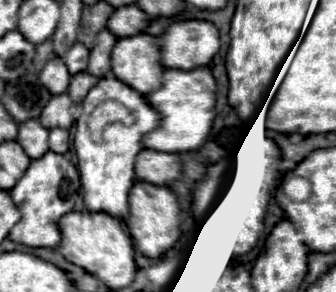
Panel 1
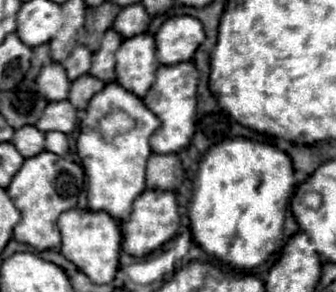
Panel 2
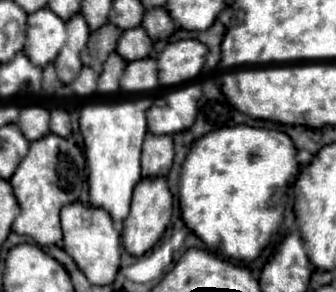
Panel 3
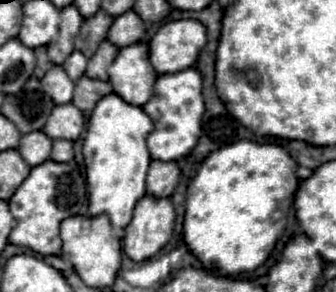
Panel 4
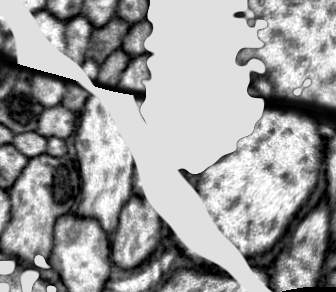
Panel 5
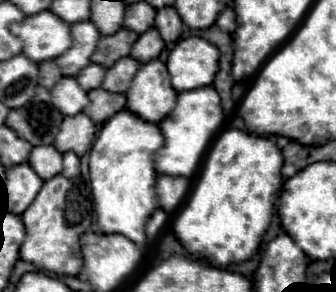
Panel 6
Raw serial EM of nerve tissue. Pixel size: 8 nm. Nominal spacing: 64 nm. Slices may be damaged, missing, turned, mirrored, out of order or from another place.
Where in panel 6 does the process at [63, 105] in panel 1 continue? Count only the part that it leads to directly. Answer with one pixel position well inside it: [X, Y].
[77, 133]

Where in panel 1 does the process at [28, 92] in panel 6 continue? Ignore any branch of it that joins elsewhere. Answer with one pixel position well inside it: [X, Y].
[13, 56]

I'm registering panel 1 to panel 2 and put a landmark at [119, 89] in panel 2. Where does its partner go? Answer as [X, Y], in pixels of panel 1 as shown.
[115, 87]

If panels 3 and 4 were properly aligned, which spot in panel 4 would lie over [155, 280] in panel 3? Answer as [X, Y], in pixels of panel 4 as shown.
[153, 286]

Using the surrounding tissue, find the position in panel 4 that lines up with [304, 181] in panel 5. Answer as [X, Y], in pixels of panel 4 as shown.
[274, 224]

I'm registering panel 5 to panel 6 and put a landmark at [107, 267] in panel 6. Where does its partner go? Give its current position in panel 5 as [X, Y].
[73, 256]

